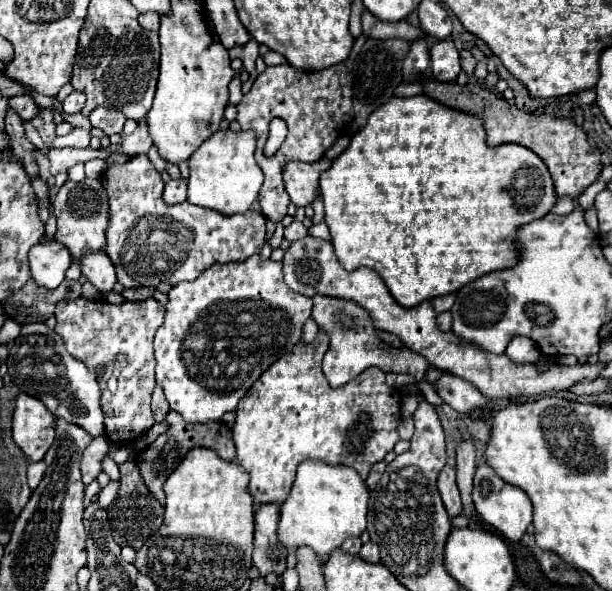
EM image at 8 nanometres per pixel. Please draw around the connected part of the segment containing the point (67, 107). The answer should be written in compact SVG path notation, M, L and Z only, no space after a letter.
M73 91L65 101L63 101L63 111L65 113L79 113L85 105L85 95L81 91Z

